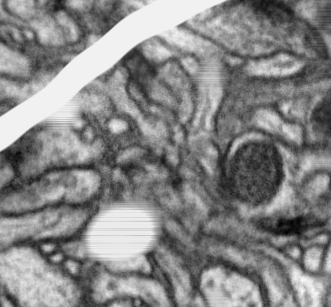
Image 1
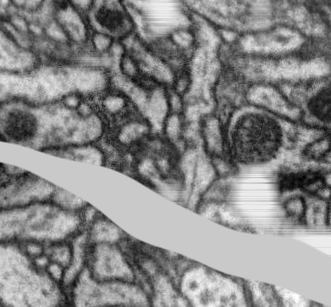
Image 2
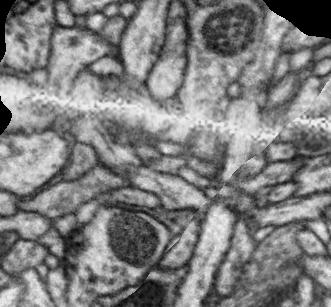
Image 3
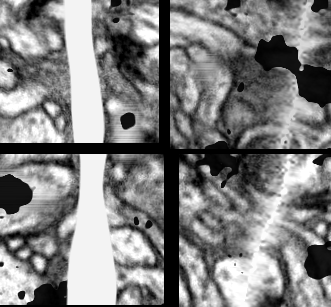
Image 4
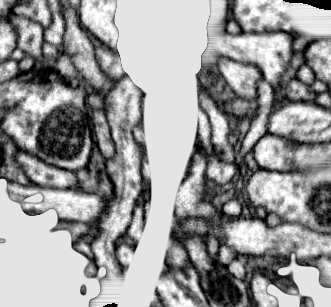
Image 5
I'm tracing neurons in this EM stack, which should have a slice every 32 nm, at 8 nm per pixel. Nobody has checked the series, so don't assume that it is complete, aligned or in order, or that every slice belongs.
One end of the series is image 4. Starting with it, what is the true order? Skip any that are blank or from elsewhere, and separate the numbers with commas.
4, 1, 2, 5, 3

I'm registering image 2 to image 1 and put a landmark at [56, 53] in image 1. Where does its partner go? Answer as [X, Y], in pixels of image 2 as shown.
[65, 52]

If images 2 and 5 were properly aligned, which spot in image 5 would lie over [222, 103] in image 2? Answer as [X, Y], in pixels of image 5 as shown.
[99, 174]

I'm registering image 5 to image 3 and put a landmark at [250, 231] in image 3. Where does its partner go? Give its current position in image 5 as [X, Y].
[89, 238]

